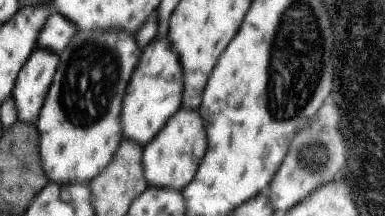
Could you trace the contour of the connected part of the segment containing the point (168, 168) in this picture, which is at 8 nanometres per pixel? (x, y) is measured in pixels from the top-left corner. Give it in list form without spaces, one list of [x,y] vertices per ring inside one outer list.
[[[180,108],[163,130],[148,145],[145,145],[143,166],[149,185],[183,190],[199,173],[200,163],[209,150],[208,143],[206,125],[200,111]]]

